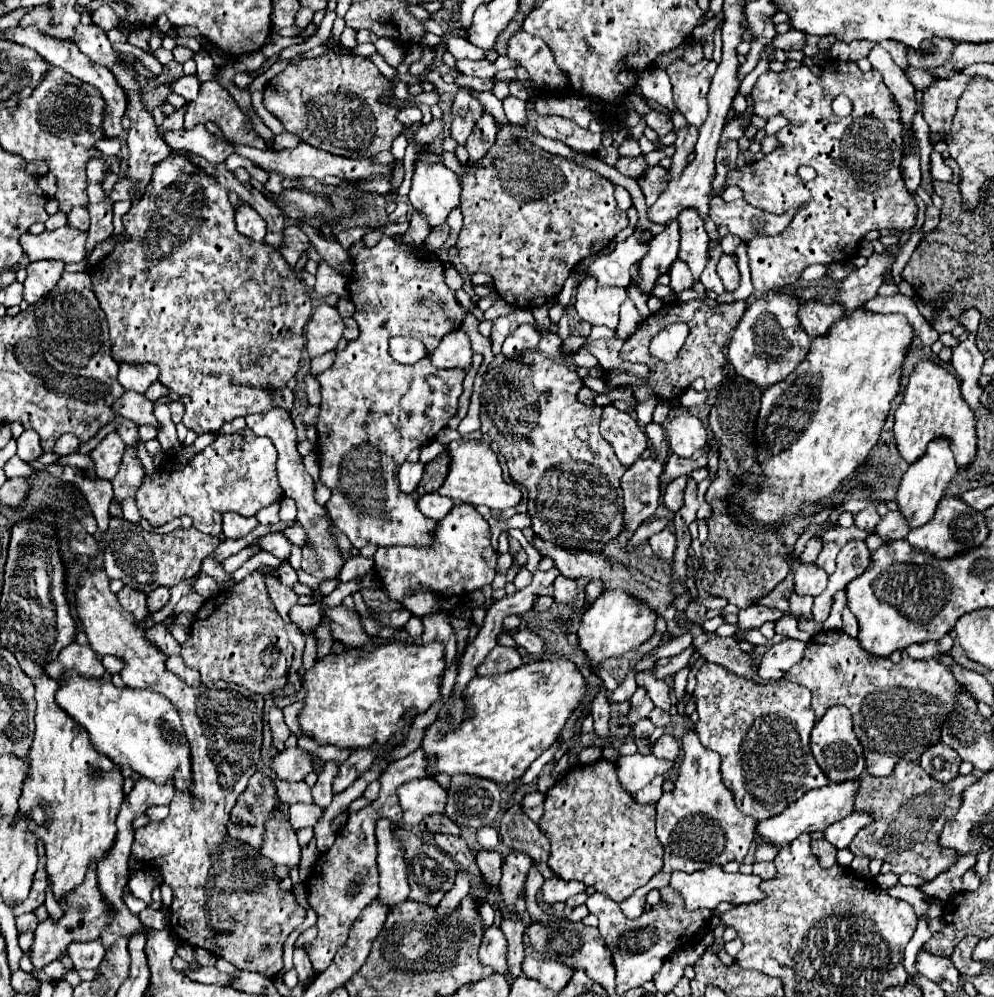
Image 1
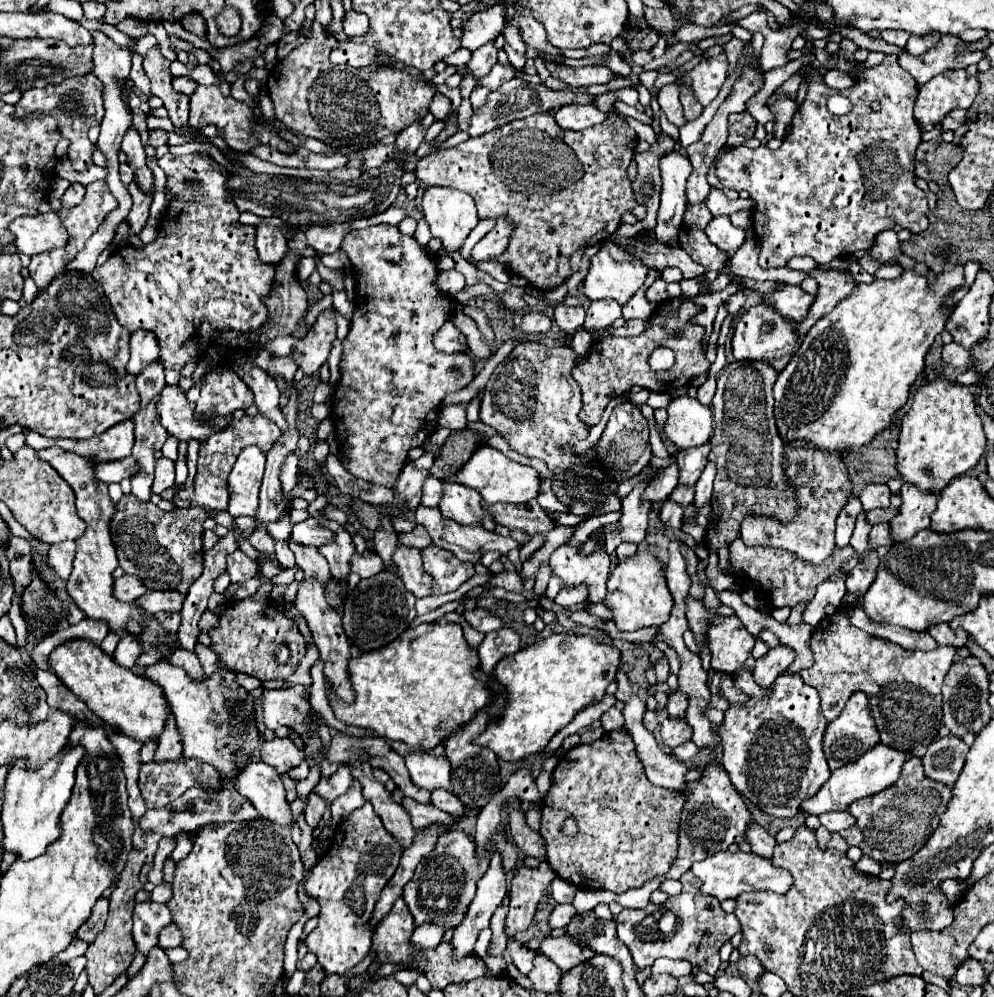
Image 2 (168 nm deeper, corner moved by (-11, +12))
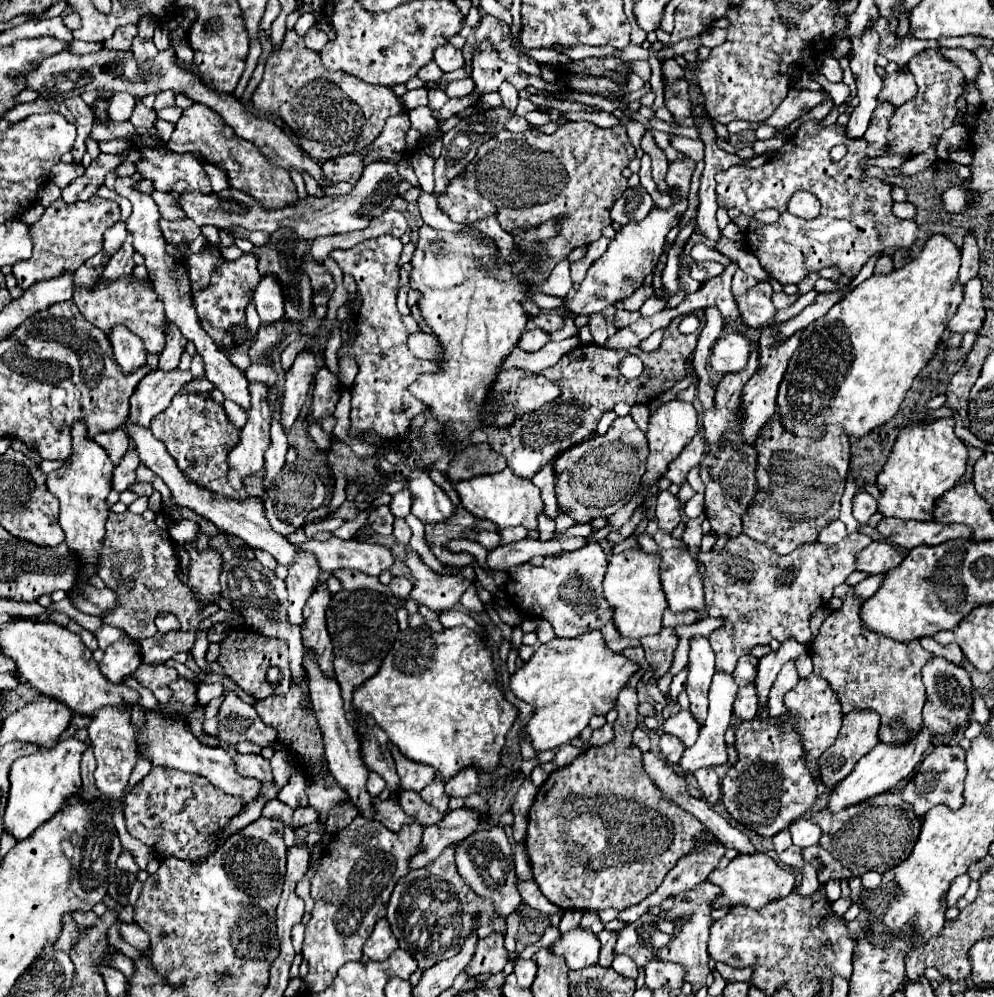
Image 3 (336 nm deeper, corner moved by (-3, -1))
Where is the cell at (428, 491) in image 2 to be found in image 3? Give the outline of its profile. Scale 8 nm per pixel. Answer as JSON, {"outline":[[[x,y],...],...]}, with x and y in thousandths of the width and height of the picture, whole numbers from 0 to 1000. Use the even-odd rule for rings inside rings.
{"outline":[[[409,489],[405,493],[399,493],[395,499],[393,499],[393,506],[391,506],[391,512],[397,520],[407,520],[411,514],[413,514],[413,493],[409,493]]]}

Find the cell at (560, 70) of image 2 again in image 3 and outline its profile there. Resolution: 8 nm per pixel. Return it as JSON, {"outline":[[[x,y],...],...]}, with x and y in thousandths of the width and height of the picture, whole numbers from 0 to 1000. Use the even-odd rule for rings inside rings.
{"outline":[[[478,44],[476,52],[476,70],[474,78],[480,84],[478,92],[500,92],[506,80],[515,74],[528,74],[520,65],[510,64],[502,58],[502,52],[494,44]]]}

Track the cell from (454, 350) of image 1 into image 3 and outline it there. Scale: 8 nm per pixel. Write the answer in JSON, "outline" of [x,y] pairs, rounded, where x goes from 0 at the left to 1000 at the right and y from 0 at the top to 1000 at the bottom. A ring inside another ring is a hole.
{"outline":[[[418,333],[411,335],[409,347],[413,351],[415,357],[424,359],[424,361],[436,361],[438,363],[438,337],[430,335],[430,333]]]}

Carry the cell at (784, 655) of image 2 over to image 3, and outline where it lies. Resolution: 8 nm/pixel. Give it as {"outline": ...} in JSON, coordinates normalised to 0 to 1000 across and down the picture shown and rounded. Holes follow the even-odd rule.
{"outline":[[[758,686],[745,688],[745,690],[743,690],[743,698],[739,700],[739,706],[737,706],[737,718],[747,724],[747,722],[760,720],[760,716],[762,716],[760,688],[758,688]]]}

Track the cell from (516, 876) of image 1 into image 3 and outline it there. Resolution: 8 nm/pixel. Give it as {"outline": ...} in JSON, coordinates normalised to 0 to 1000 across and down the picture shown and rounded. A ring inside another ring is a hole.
{"outline":[[[490,939],[490,943],[480,945],[480,953],[470,967],[468,975],[472,981],[482,977],[500,977],[510,967],[510,955],[506,949],[506,939]]]}

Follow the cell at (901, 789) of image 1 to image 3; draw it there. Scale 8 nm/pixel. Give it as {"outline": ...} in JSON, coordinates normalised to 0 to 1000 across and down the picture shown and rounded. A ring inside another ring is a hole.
{"outline":[[[888,794],[844,814],[834,814],[828,810],[824,814],[818,814],[814,822],[828,832],[824,843],[826,851],[830,851],[860,879],[868,879],[874,873],[888,877],[906,867],[916,857],[927,830],[927,824],[914,814],[914,808],[906,804],[904,794]]]}

